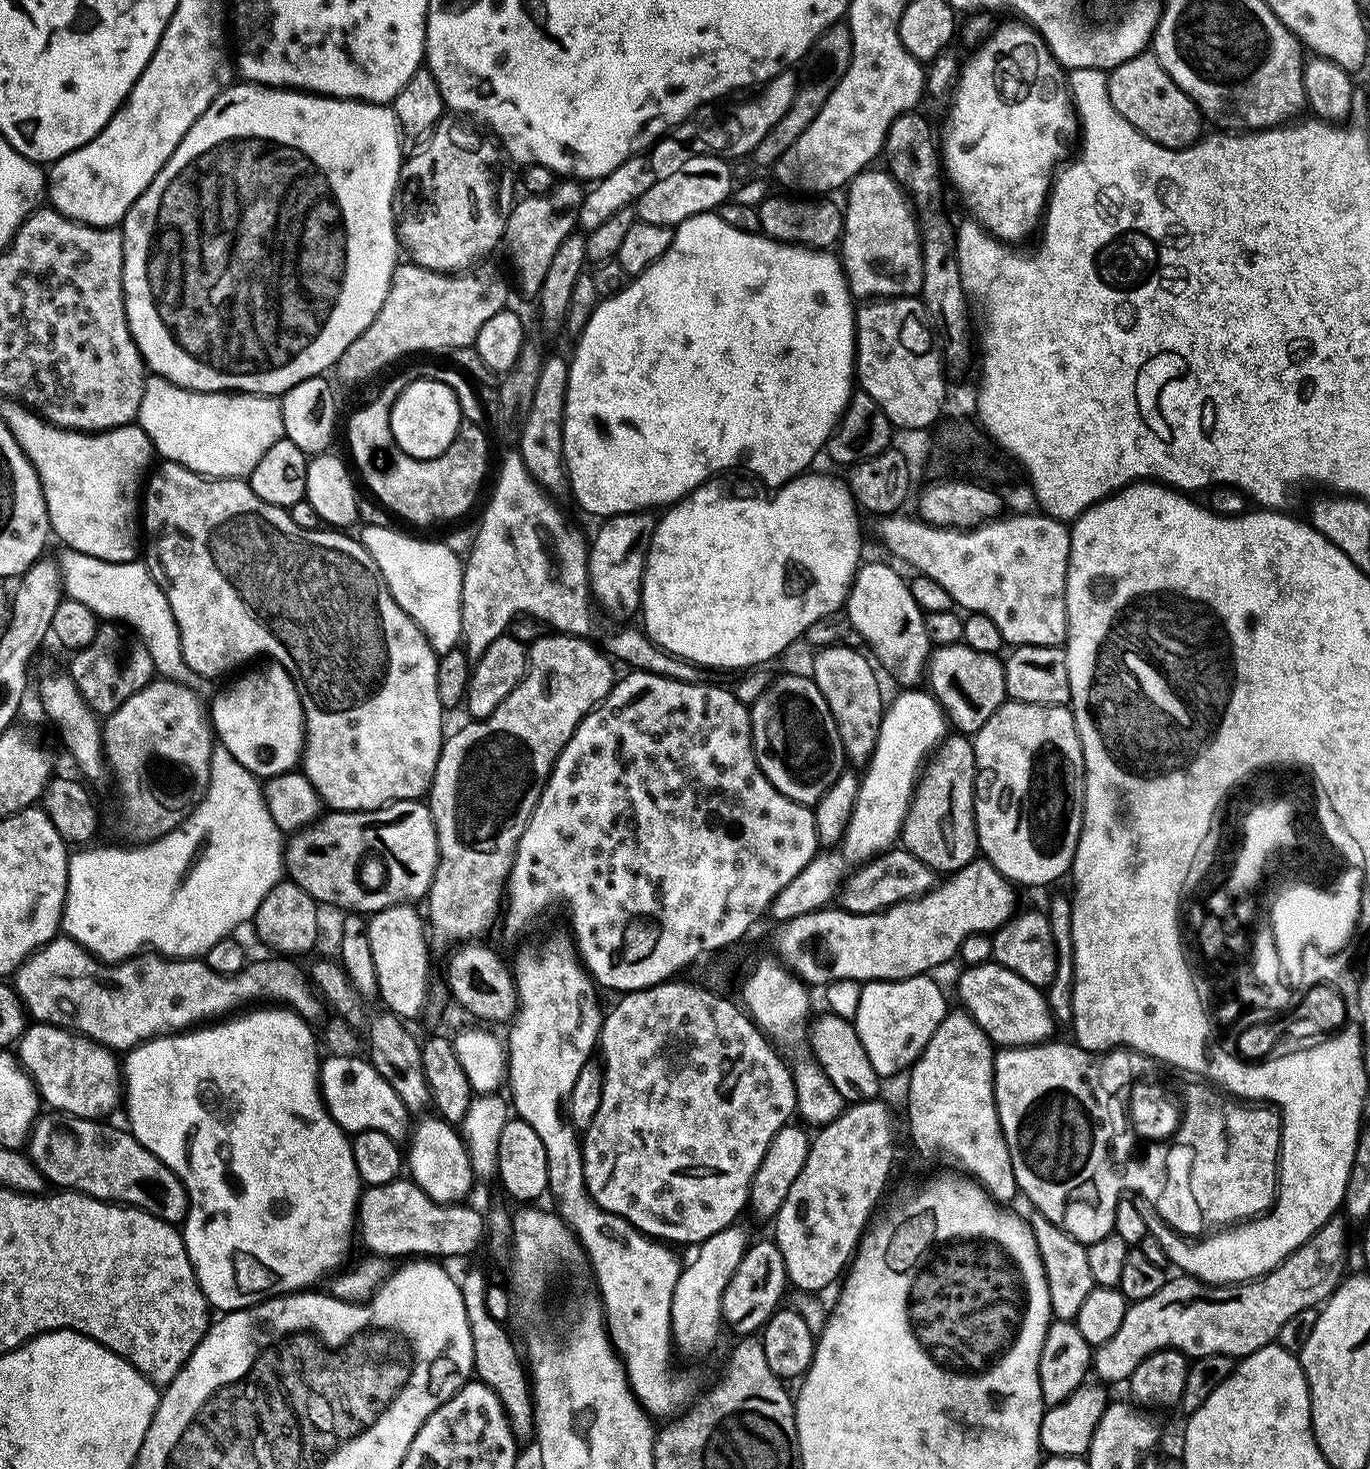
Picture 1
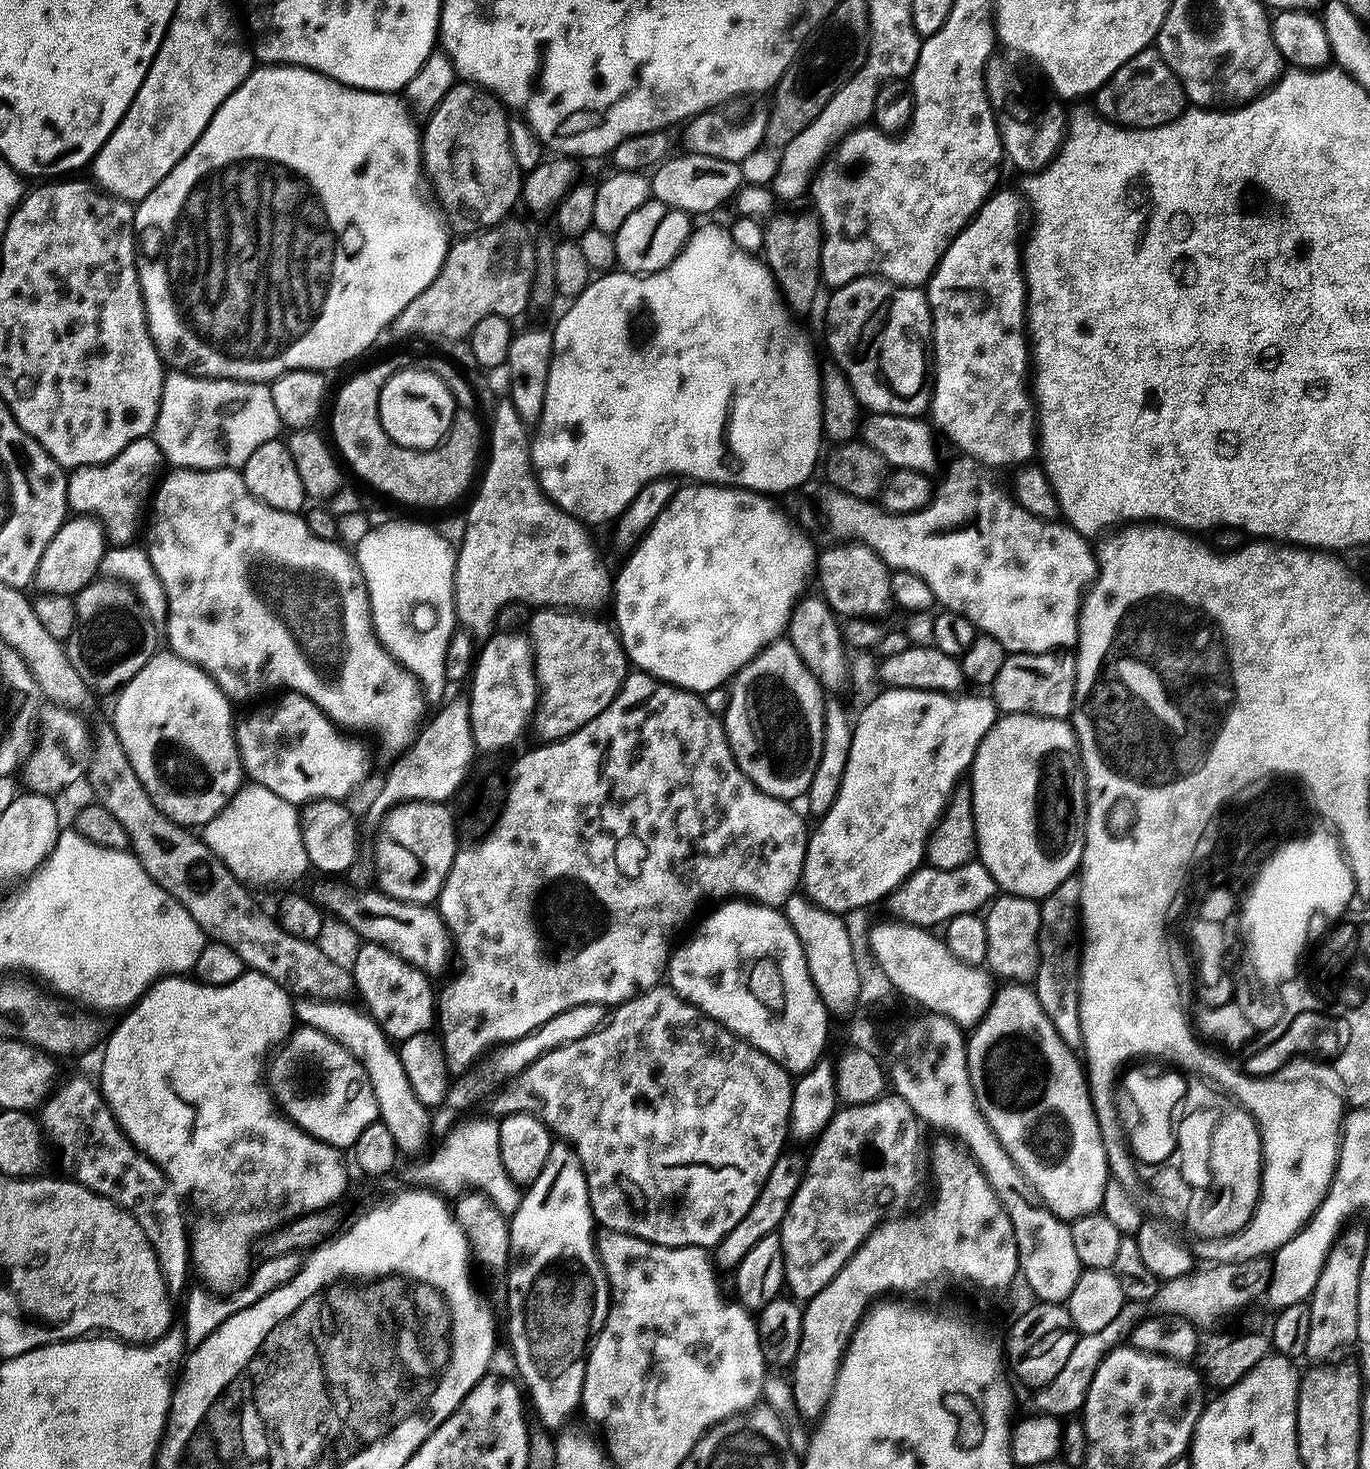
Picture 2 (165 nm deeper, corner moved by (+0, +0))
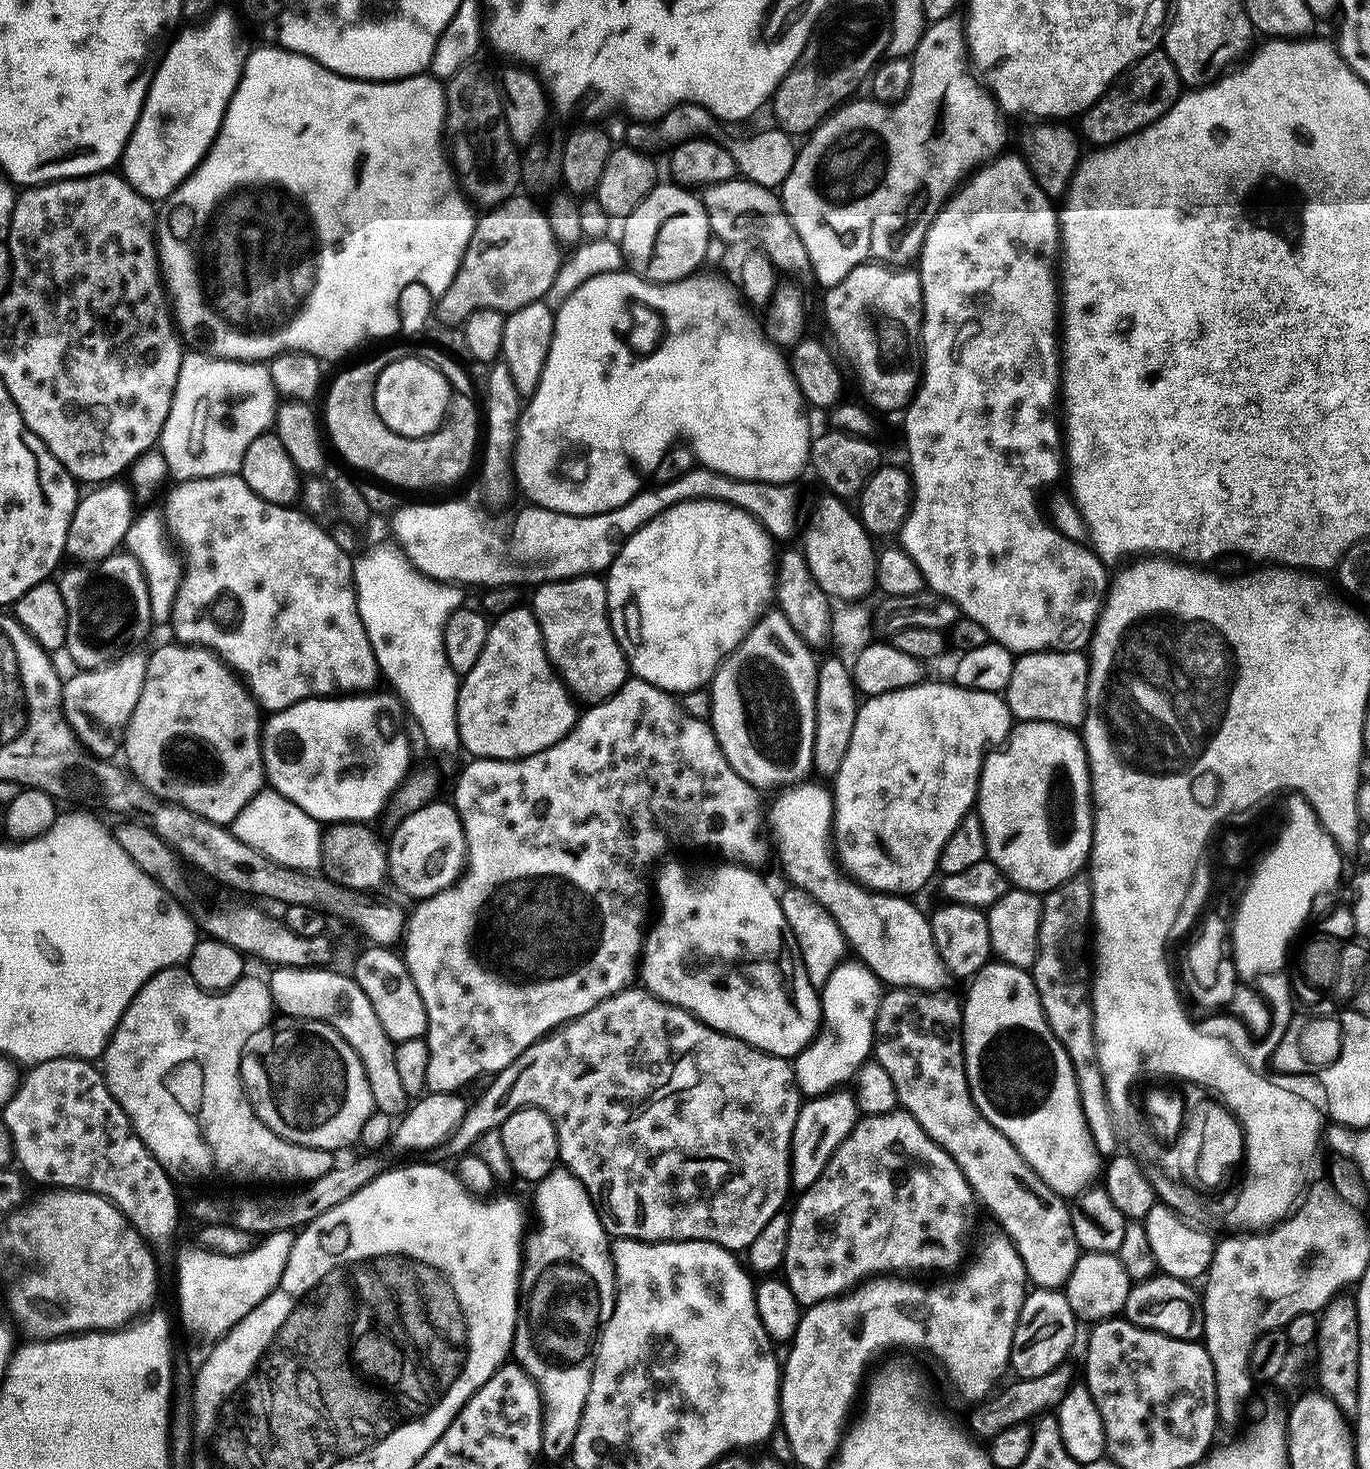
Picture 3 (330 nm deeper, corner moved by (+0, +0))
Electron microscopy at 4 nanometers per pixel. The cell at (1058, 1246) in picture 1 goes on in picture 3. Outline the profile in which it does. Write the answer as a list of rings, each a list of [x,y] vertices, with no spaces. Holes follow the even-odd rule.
[[[893,987],[880,997],[876,1015],[876,1038],[874,1041],[875,1063],[890,1074],[890,1082],[896,1087],[899,1107],[909,1112],[926,1130],[926,1134],[960,1167],[972,1188],[973,1197],[988,1207],[988,1212],[1004,1227],[1007,1239],[1022,1258],[1024,1275],[1033,1280],[1036,1288],[1063,1289],[1082,1254],[1074,1238],[1072,1209],[1069,1201],[1060,1196],[1018,1154],[1018,1150],[978,1110],[968,1085],[968,1071],[964,1069],[964,1037],[962,1035],[962,1004],[959,999],[947,996],[944,990]]]

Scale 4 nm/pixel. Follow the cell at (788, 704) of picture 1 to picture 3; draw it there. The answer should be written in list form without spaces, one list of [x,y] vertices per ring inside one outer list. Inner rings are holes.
[[[778,610],[765,611],[764,615],[752,625],[752,629],[744,635],[744,640],[734,649],[730,655],[726,657],[723,664],[716,669],[716,675],[710,681],[710,699],[712,701],[712,711],[710,713],[710,723],[714,734],[720,743],[722,754],[726,754],[726,762],[730,762],[730,766],[737,772],[747,784],[755,786],[757,789],[772,788],[775,784],[779,786],[791,786],[797,782],[803,781],[807,772],[813,771],[812,767],[812,747],[814,746],[814,726],[816,719],[814,718],[814,702],[816,701],[816,665],[817,657],[812,657],[813,649],[805,644],[794,630],[794,626],[790,626],[790,622],[786,622],[784,615]]]

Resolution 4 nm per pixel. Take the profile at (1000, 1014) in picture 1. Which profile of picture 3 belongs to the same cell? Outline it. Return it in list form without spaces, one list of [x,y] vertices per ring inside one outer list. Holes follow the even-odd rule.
[[[797,782],[785,787],[784,792],[772,804],[768,812],[768,824],[772,827],[772,840],[776,843],[776,856],[788,875],[787,883],[801,892],[808,892],[817,904],[821,904],[836,920],[836,925],[842,930],[845,941],[857,952],[863,963],[877,978],[888,986],[901,988],[923,988],[925,990],[940,990],[945,987],[946,969],[938,950],[934,946],[932,926],[927,915],[924,916],[911,904],[911,899],[900,894],[889,894],[869,890],[863,884],[842,874],[841,865],[834,855],[834,796],[820,784]]]

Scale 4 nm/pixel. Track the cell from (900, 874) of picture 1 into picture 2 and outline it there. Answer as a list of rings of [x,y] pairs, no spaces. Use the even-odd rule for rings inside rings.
[[[969,862],[957,868],[921,866],[887,894],[886,903],[897,921],[932,930],[935,924],[943,925],[958,914],[979,913],[997,892],[996,879],[979,862]]]

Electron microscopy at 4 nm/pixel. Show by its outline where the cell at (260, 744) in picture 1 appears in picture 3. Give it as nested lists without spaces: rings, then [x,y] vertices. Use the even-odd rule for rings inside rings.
[[[372,690],[367,694],[340,694],[335,698],[313,698],[299,700],[281,712],[271,713],[262,724],[262,747],[264,750],[264,775],[267,783],[277,792],[281,792],[290,802],[297,804],[306,814],[321,822],[372,822],[389,807],[394,793],[409,775],[408,759],[412,752],[408,749],[408,736],[404,733],[406,712],[401,701],[395,695],[383,696],[380,690]]]

